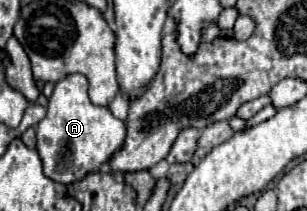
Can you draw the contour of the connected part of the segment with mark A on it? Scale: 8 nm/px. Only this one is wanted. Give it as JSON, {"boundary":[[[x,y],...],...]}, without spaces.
{"boundary":[[[70,74],[60,80],[48,100],[48,112],[36,130],[36,150],[44,162],[44,174],[60,184],[82,180],[90,172],[98,172],[126,140],[126,124],[108,108],[94,106],[88,98],[88,80],[82,74]]]}

